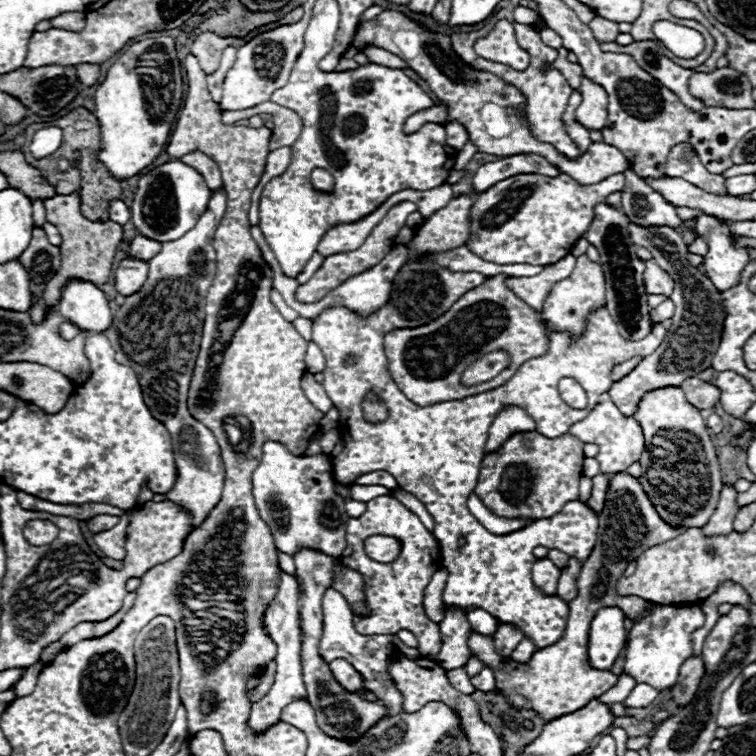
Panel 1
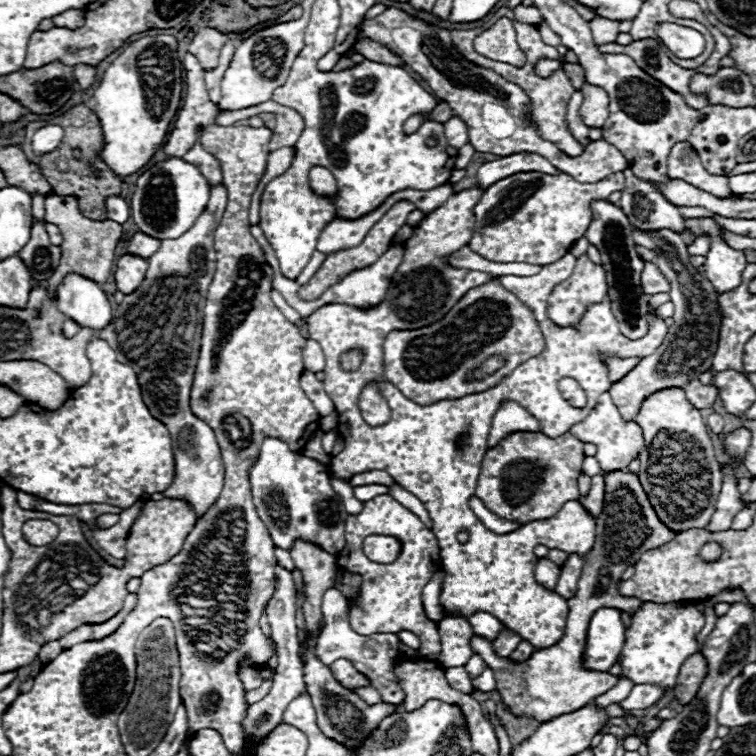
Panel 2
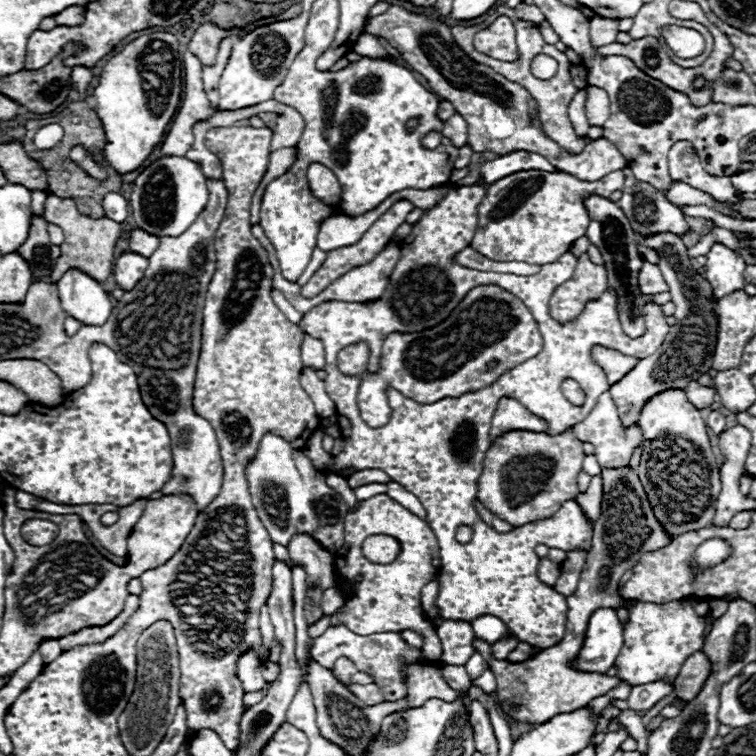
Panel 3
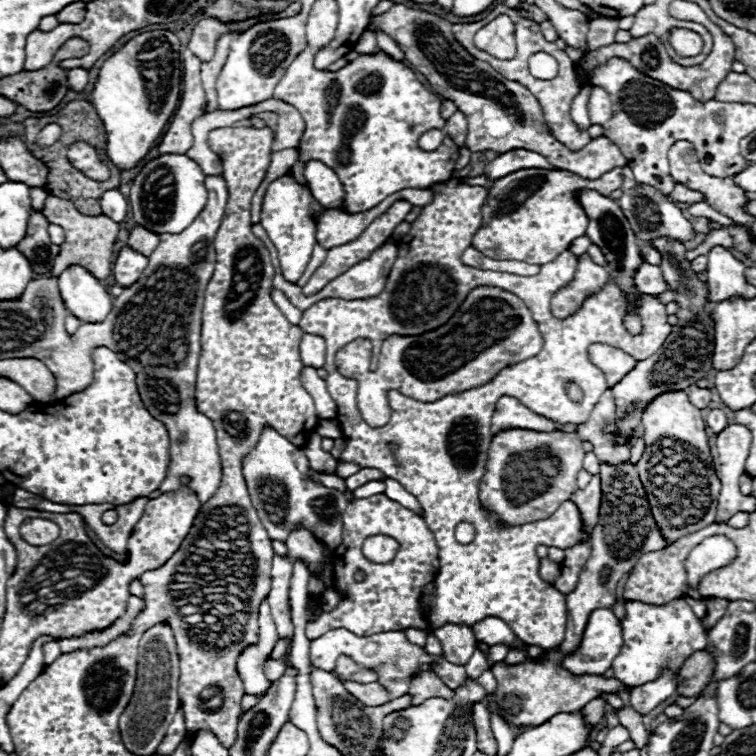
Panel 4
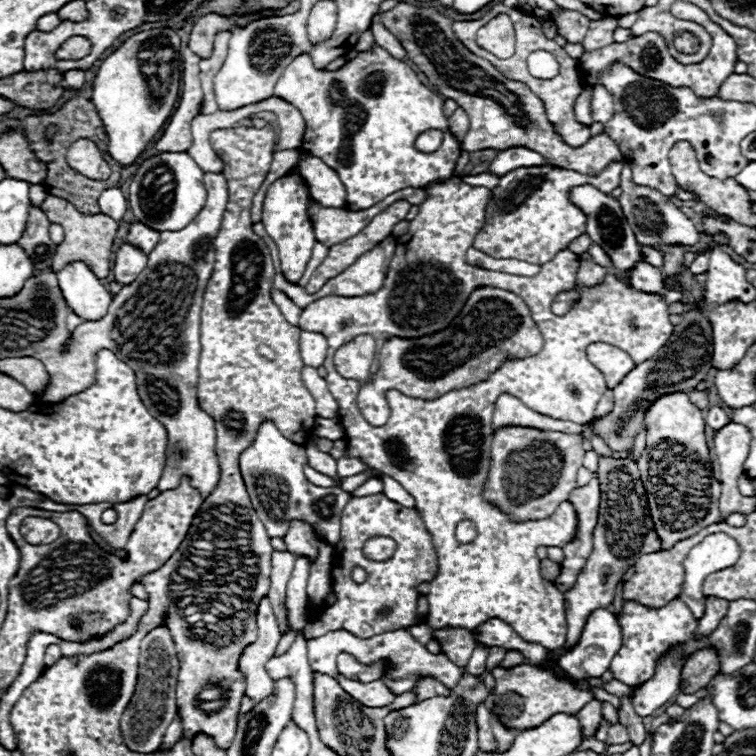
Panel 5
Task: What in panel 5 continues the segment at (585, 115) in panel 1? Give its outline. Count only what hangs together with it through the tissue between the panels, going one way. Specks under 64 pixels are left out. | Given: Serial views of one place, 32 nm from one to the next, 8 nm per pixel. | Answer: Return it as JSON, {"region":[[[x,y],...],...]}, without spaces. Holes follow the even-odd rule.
{"region":[[[602,86],[592,88],[592,100],[590,100],[590,110],[592,110],[592,122],[608,122],[614,116],[614,100],[610,92]]]}

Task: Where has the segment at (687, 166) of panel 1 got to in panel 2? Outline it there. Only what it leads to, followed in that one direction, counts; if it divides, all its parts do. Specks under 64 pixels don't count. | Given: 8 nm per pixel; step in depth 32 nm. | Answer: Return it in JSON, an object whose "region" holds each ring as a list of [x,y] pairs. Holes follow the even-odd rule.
{"region":[[[686,142],[676,144],[670,150],[670,156],[668,156],[668,176],[686,180],[688,184],[694,184],[696,188],[702,188],[704,192],[710,192],[714,196],[730,198],[728,178],[726,176],[708,174],[706,168],[700,164],[698,154],[694,152],[694,148],[690,148],[690,144],[686,144]]]}

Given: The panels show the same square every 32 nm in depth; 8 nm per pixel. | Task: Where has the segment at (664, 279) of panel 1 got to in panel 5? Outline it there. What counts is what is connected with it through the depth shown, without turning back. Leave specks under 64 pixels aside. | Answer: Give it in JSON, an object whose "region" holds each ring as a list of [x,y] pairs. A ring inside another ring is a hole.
{"region":[[[646,262],[638,264],[638,268],[634,268],[634,272],[630,276],[630,282],[636,290],[648,292],[648,294],[658,294],[658,292],[664,290],[664,278],[662,278],[660,268],[650,266]]]}

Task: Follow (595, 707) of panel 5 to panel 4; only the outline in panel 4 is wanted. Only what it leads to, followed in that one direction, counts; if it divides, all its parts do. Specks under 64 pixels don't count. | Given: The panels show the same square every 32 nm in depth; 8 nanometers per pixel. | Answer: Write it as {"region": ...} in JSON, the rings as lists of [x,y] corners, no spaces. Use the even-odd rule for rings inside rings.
{"region":[[[596,698],[596,700],[592,700],[592,702],[584,708],[586,722],[590,722],[592,726],[596,726],[598,720],[604,716],[604,706],[606,706],[606,700],[604,700],[604,698]]]}

